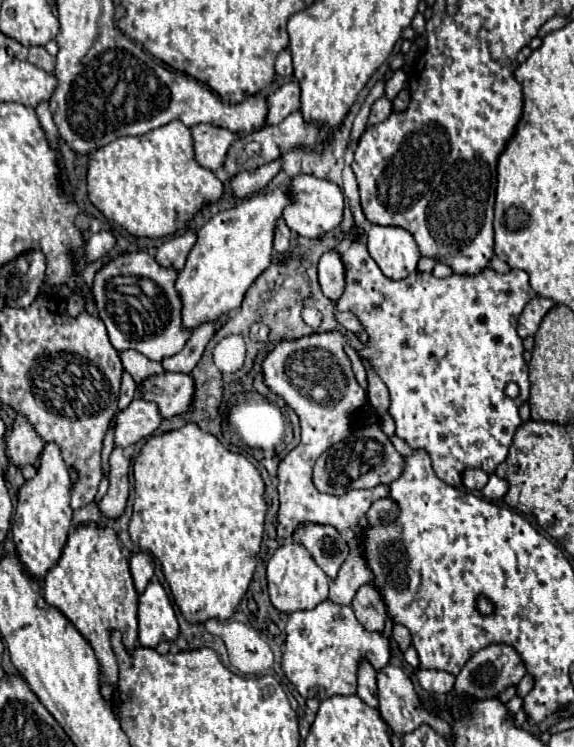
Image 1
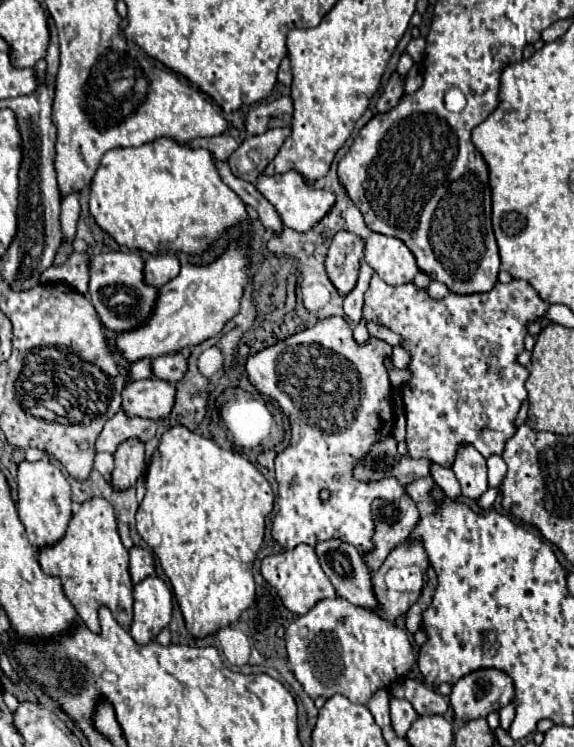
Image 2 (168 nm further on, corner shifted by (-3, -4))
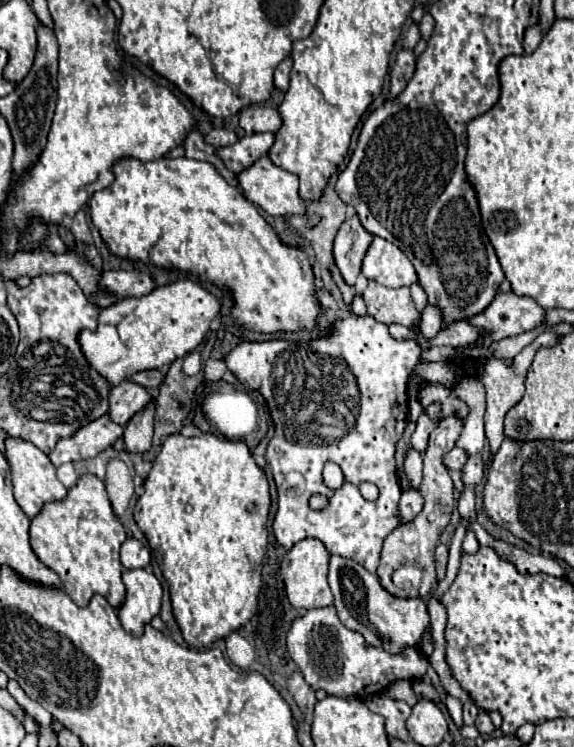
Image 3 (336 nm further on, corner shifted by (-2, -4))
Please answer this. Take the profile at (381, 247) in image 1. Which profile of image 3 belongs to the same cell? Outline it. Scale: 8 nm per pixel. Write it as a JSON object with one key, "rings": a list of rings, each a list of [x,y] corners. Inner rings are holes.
{"rings":[[[373,236],[373,242],[363,258],[363,276],[389,288],[411,286],[417,282],[417,272],[403,250],[381,236]]]}

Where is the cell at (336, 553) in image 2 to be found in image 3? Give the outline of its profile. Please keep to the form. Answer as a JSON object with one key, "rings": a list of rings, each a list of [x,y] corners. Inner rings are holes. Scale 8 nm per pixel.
{"rings":[[[331,556],[329,560],[329,586],[335,596],[335,610],[339,620],[365,636],[369,644],[387,648],[389,652],[401,652],[405,646],[419,648],[421,634],[431,630],[427,606],[421,598],[415,600],[401,600],[385,592],[375,574],[367,572],[355,560],[343,556]]]}

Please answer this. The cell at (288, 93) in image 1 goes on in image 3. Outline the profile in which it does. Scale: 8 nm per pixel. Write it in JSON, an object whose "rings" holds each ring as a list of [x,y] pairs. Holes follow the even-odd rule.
{"rings":[[[247,106],[241,110],[241,128],[247,134],[253,132],[277,132],[283,124],[281,114],[277,108],[269,106]]]}

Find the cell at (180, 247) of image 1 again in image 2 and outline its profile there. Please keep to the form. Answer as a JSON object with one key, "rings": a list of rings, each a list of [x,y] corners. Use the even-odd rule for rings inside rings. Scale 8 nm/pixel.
{"rings":[[[158,254],[146,260],[144,264],[144,282],[154,288],[164,286],[168,280],[176,278],[180,272],[180,262],[172,254]]]}

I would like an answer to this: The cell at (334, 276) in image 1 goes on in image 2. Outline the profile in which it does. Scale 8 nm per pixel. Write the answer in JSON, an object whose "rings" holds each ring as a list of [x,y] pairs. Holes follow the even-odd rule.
{"rings":[[[340,230],[334,236],[326,258],[326,272],[342,296],[346,296],[356,286],[362,254],[364,240],[358,234]]]}

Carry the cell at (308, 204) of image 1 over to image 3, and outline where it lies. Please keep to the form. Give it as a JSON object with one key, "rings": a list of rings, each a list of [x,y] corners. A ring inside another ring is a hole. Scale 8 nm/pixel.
{"rings":[[[267,156],[263,160],[257,160],[251,168],[239,174],[239,186],[247,200],[261,206],[271,216],[303,216],[305,214],[305,200],[297,194],[297,188],[299,188],[297,176],[275,166]]]}

